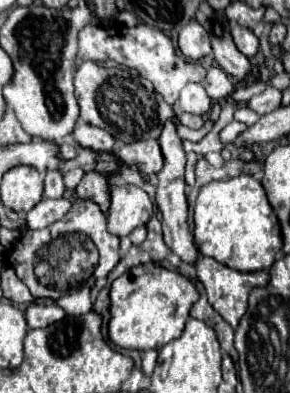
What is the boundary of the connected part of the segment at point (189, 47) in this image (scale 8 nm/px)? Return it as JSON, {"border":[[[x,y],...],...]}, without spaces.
{"border":[[[190,20],[182,32],[180,32],[180,40],[178,40],[180,52],[190,58],[190,60],[198,60],[206,54],[210,54],[210,40],[206,30],[202,28],[202,24],[198,20]]]}

